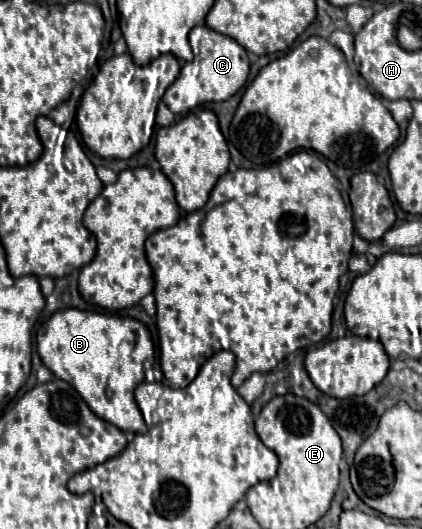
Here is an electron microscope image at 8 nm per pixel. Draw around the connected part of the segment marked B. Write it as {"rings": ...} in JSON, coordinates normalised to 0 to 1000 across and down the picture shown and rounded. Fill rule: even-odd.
{"rings":[[[142,584],[90,622],[85,660],[100,686],[161,720],[237,792],[289,815],[346,815],[318,758],[318,732],[341,720],[341,701],[365,686],[365,652],[341,611],[275,592]]]}

